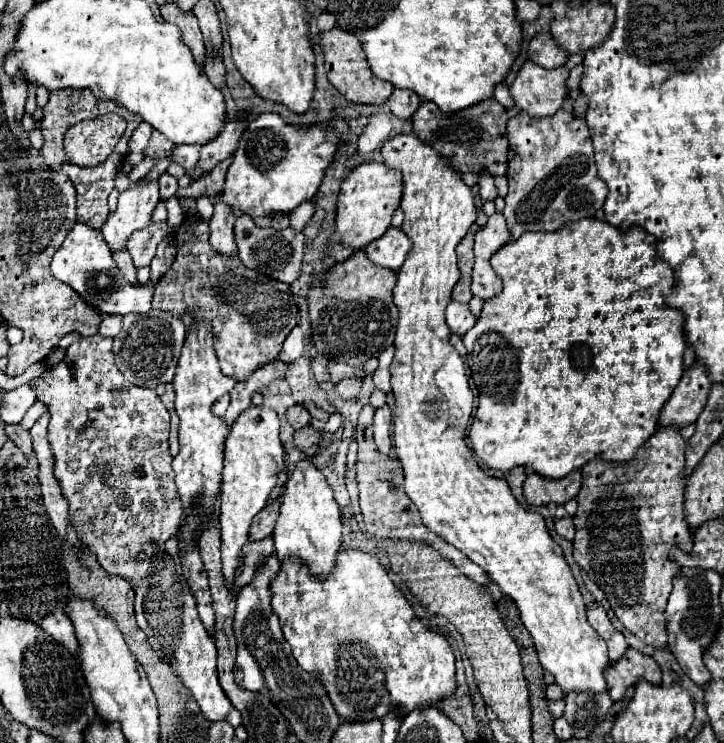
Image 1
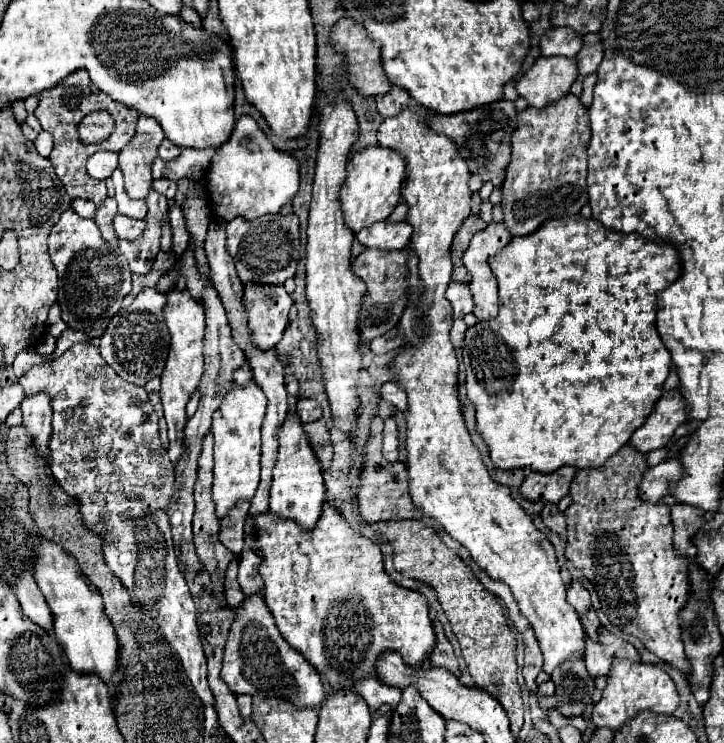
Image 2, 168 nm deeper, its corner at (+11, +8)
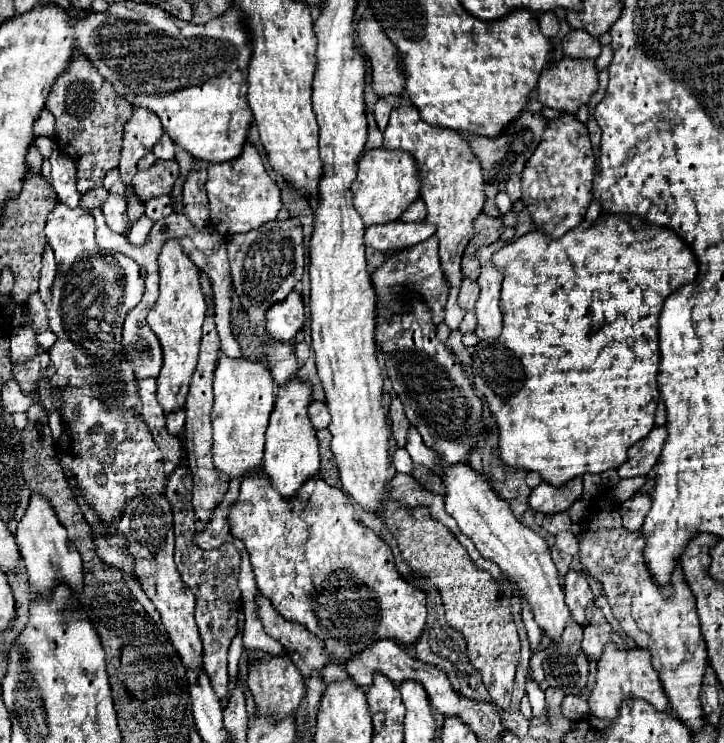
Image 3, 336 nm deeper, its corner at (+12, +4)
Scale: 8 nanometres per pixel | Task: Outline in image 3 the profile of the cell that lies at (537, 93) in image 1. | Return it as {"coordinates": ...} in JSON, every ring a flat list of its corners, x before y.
{"coordinates":[[560,59,546,67,538,79,536,95,546,107,576,113,582,103,598,89,598,73,594,61]]}

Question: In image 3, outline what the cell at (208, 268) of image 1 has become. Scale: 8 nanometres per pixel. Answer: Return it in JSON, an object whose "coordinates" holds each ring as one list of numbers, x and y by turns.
{"coordinates":[[290,293,284,301,278,301,266,313,268,335,274,341,288,343,304,325,304,305,300,293]]}

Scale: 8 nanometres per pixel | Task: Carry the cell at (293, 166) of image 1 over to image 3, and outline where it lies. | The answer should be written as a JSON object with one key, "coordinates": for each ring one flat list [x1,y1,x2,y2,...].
{"coordinates":[[246,143,236,159,208,165,206,193,210,201,210,221,220,235,234,235,258,229,262,223,276,219,278,211,282,209,280,187,268,175,264,161,252,143]]}

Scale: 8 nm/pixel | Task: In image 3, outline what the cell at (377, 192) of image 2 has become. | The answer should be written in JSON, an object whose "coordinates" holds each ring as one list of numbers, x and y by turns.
{"coordinates":[[372,149,358,159,358,177,352,183,350,191,354,195,354,209,362,217,364,225,390,223,398,219,412,201,418,199,418,175,414,159,404,151,388,151,388,149]]}

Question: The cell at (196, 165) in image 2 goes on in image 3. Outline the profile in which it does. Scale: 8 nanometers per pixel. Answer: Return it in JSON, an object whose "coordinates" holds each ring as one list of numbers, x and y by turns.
{"coordinates":[[158,159,148,171,138,171,134,177,134,191,142,201,148,201,156,195,172,193,172,187,178,179,180,165,176,161]]}

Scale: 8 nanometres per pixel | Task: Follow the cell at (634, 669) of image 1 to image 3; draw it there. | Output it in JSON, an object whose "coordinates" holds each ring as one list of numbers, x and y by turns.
{"coordinates":[[594,605,588,607,588,625,584,629,584,641,582,641,582,651,590,661,598,661,602,657,604,645,606,643,618,643,624,645,622,639,612,631,610,623,602,615,602,611]]}

